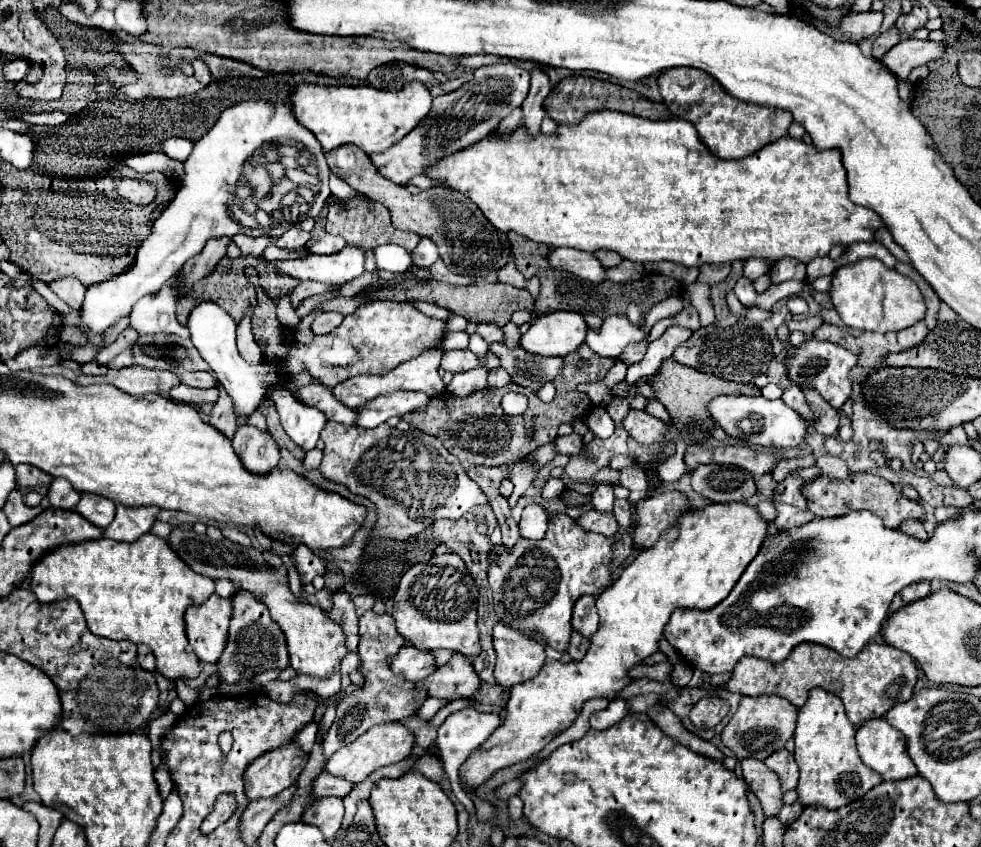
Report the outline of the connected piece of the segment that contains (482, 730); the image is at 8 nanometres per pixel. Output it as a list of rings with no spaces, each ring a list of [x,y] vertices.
[[[466,708],[466,710],[460,710],[460,712],[454,712],[446,718],[446,722],[438,728],[438,738],[436,738],[436,748],[438,748],[438,754],[440,754],[440,760],[444,764],[444,770],[452,782],[452,790],[456,794],[456,798],[464,804],[466,812],[472,816],[474,814],[474,804],[472,800],[464,794],[464,790],[460,788],[460,780],[458,780],[458,770],[460,766],[464,764],[464,760],[468,760],[468,756],[480,748],[480,744],[484,744],[490,734],[500,726],[500,716],[498,714],[484,714],[484,712],[476,712],[472,708]]]

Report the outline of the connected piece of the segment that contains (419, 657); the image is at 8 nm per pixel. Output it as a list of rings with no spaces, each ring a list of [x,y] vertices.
[[[402,646],[400,652],[388,660],[388,666],[392,672],[412,682],[424,680],[436,668],[434,658],[428,650],[418,650],[412,646]]]

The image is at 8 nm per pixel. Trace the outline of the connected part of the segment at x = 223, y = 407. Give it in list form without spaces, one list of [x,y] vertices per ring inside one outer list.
[[[218,388],[220,390],[220,398],[218,402],[214,404],[212,412],[210,412],[210,424],[220,430],[222,434],[226,434],[228,438],[234,436],[238,424],[236,424],[236,414],[232,412],[232,400],[228,400],[228,392],[224,392],[224,388]]]

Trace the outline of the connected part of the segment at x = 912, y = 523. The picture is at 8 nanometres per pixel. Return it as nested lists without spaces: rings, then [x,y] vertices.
[[[906,520],[904,524],[900,524],[900,530],[902,530],[904,534],[910,534],[910,536],[918,538],[918,540],[926,540],[926,538],[928,538],[924,526],[922,526],[918,520]]]

